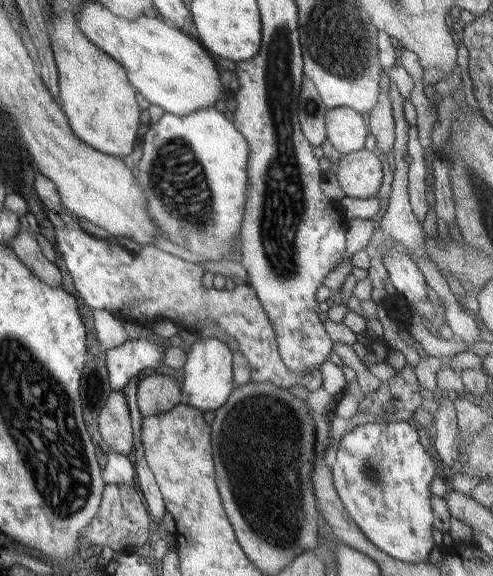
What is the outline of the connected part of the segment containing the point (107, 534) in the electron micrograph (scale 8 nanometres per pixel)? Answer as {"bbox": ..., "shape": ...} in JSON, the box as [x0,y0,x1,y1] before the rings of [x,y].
{"bbox":[81,483,154,554],"shape":[[[121,483],[121,485],[107,485],[103,492],[103,500],[97,514],[91,519],[85,530],[81,531],[82,539],[89,544],[98,546],[110,546],[114,551],[121,551],[123,554],[131,554],[135,548],[141,548],[154,528],[143,504],[143,498],[133,485]]]}

